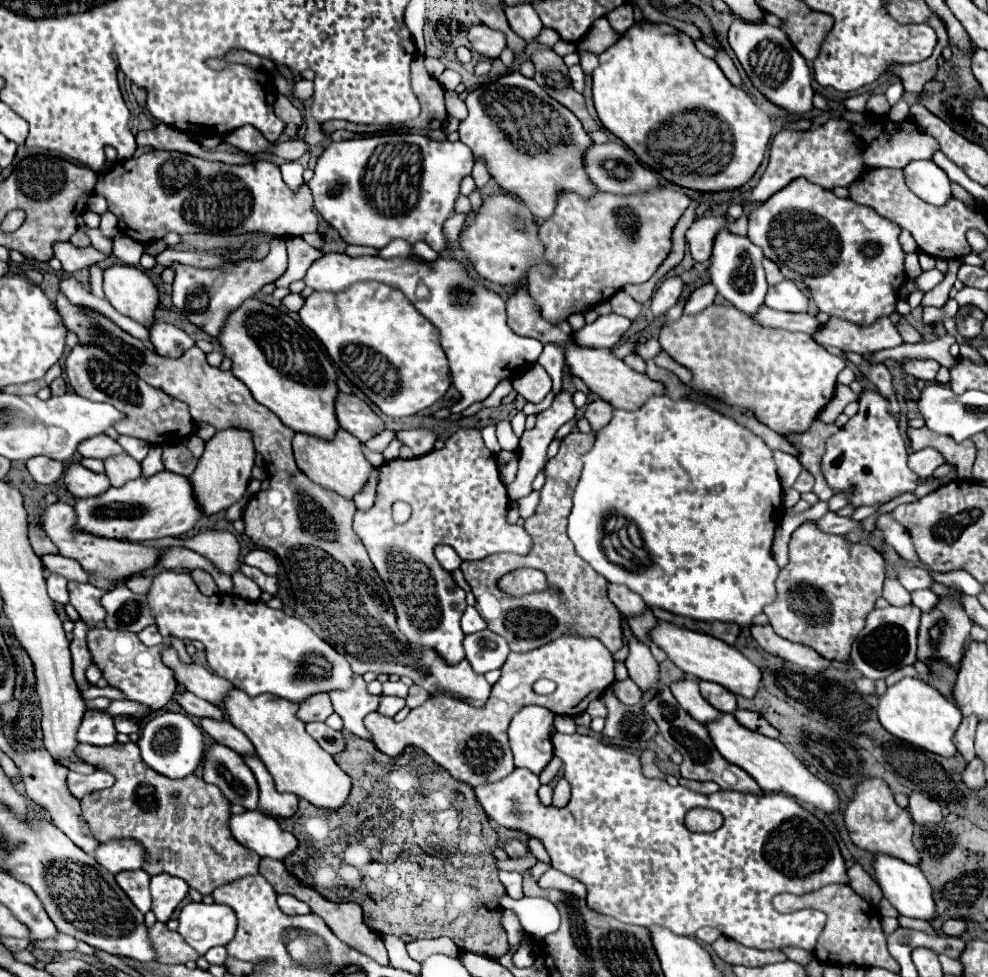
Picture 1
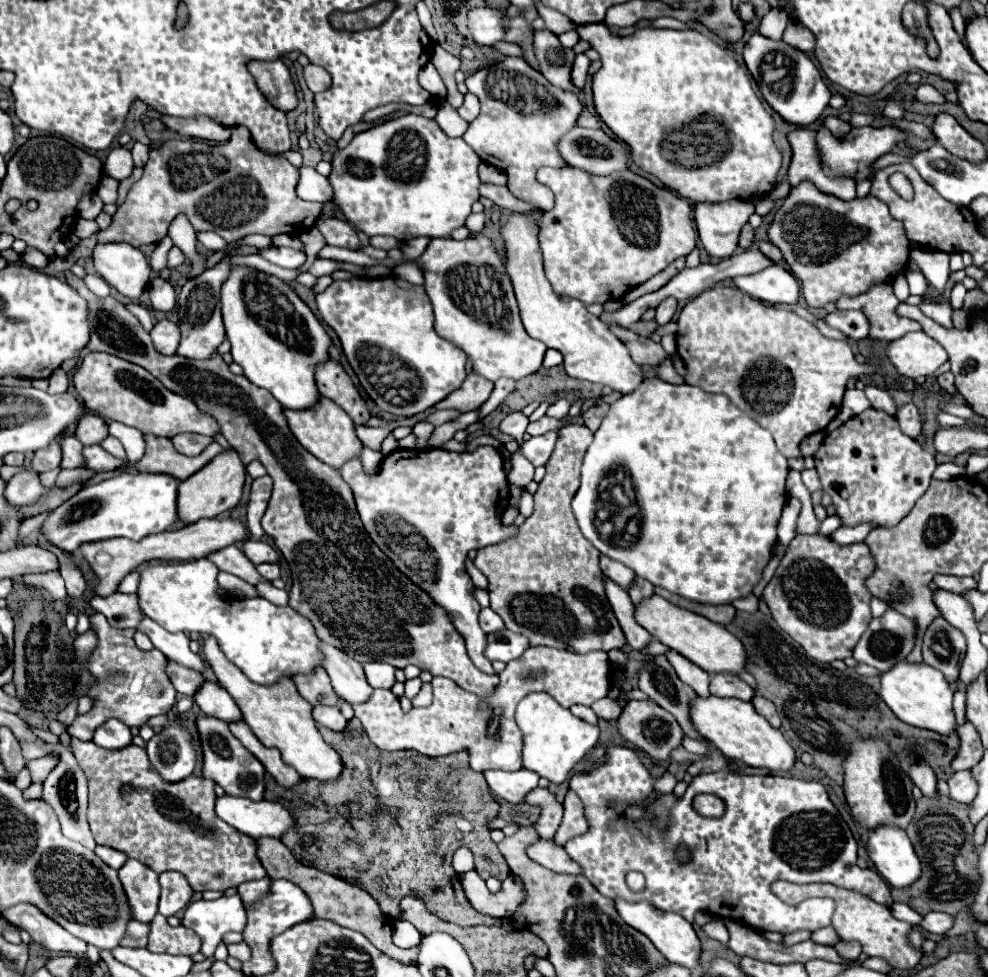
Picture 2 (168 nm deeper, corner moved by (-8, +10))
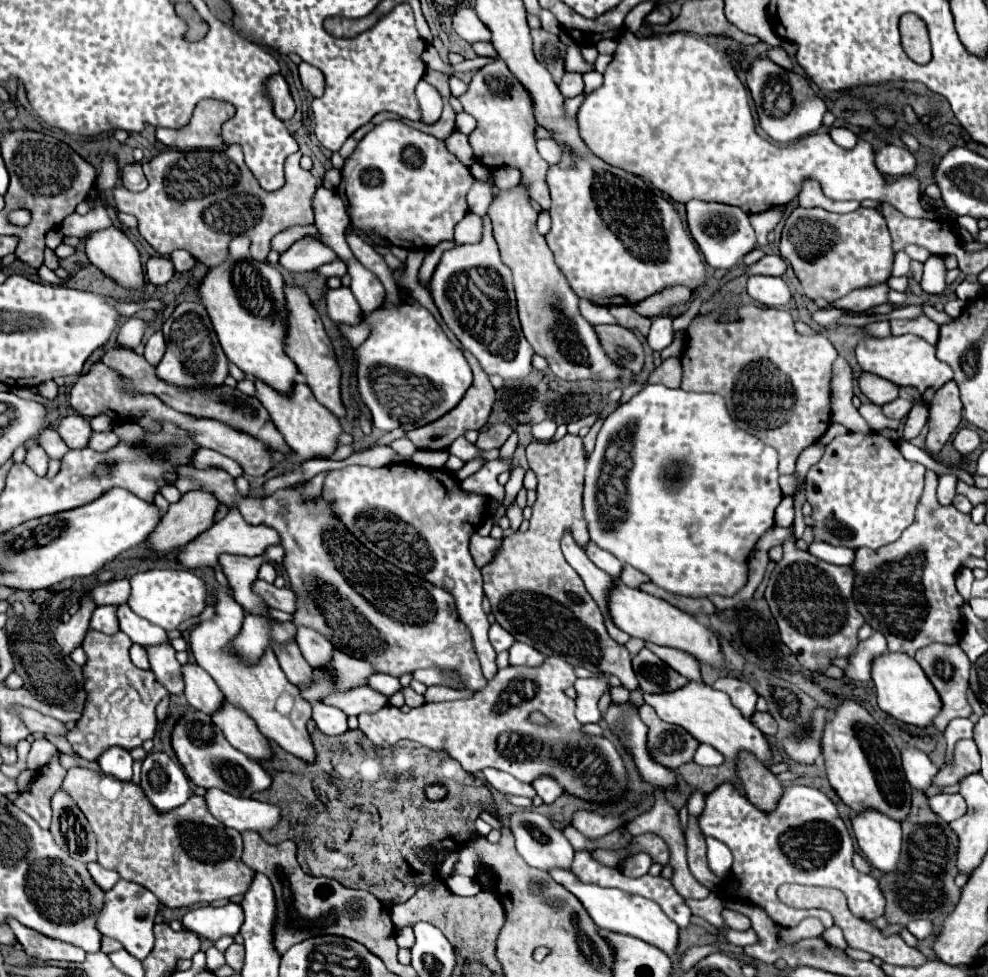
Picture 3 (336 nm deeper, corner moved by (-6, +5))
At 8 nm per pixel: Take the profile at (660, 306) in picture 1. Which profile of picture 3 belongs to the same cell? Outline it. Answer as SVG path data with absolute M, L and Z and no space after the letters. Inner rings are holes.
M658 316L652 320L652 328L648 334L648 346L656 352L662 352L666 346L672 344L672 320L666 316Z

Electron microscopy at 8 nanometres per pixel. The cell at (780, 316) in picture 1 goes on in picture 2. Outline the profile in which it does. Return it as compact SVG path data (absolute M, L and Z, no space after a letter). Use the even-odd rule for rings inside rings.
M834 311L822 319L828 327L846 333L850 339L860 341L868 337L868 319L862 311Z

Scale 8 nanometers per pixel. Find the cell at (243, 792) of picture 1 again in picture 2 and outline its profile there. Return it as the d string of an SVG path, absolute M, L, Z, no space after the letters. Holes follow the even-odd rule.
M200 717L198 731L200 731L200 739L202 739L202 751L204 751L202 775L208 779L214 779L228 795L260 801L264 795L266 771L264 771L262 763L252 753L248 753L244 749L244 745L228 731L228 723L214 719L214 717Z

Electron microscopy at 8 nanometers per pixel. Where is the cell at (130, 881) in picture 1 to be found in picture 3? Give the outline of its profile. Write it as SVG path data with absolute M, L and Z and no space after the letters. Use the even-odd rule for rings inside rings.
M118 880L118 884L110 892L106 892L102 912L98 912L96 928L100 930L102 936L118 940L124 946L124 950L132 954L136 960L144 960L154 946L152 926L154 926L156 912L158 912L158 898L150 890L134 882Z

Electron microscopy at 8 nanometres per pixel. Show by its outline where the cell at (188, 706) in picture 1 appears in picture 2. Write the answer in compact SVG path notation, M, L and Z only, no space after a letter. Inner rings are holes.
M168 661L168 677L172 679L174 687L182 695L196 695L196 691L204 685L204 677L192 669L186 669L174 661Z

